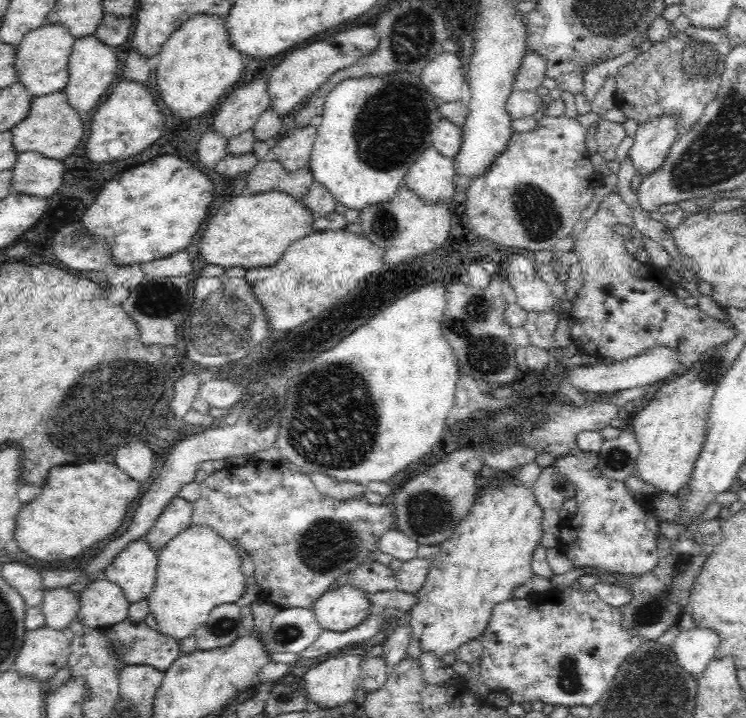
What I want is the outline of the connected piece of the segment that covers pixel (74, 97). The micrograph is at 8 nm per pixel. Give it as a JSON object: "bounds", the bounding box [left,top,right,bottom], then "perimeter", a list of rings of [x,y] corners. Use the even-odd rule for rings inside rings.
{"bounds":[64,34,120,113],"perimeter":[[[95,34],[78,38],[69,58],[70,81],[64,89],[68,93],[70,105],[78,113],[89,113],[90,110],[97,109],[101,105],[100,100],[106,94],[106,90],[114,87],[120,80],[118,67],[118,56],[113,46],[105,44]]]}

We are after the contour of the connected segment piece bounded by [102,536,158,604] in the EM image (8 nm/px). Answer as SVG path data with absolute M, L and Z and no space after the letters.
M142 536L118 552L102 577L118 584L131 604L138 602L147 598L155 588L157 556L147 537Z

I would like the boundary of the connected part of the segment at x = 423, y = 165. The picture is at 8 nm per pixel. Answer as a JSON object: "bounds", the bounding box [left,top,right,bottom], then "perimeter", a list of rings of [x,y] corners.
{"bounds":[403,145,455,201],"perimeter":[[[434,145],[420,153],[414,164],[406,170],[403,184],[424,201],[454,198],[455,168],[452,157],[444,156]]]}

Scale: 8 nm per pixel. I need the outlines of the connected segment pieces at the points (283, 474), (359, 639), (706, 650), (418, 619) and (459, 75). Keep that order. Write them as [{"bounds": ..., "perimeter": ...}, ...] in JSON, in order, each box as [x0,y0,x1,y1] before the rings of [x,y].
[{"bounds":[192,459,395,609],"perimeter":[[[252,459],[246,465],[238,466],[236,464],[229,464],[224,469],[213,472],[200,484],[200,498],[194,501],[194,510],[192,510],[192,523],[194,525],[209,526],[214,528],[216,532],[223,538],[226,538],[232,544],[240,544],[246,552],[251,552],[252,560],[255,565],[255,582],[260,586],[261,593],[258,596],[259,601],[274,605],[279,609],[288,607],[298,607],[310,609],[326,592],[332,590],[338,580],[342,576],[348,576],[351,572],[356,571],[363,563],[373,562],[376,560],[376,555],[379,550],[380,538],[391,529],[394,528],[395,517],[393,509],[388,503],[375,504],[366,501],[364,498],[336,500],[328,495],[318,492],[316,485],[311,478],[305,473],[293,473],[289,471],[284,465],[279,462],[259,461]]]},{"bounds":[300,610,390,658],"perimeter":[[[375,610],[366,620],[363,620],[358,626],[349,628],[344,632],[324,629],[320,636],[308,648],[300,652],[304,658],[314,658],[322,654],[337,654],[346,649],[355,648],[358,644],[370,640],[372,636],[379,636],[382,623],[390,615]]]},{"bounds":[672,624,720,680],"perimeter":[[[694,624],[693,628],[680,630],[672,643],[672,651],[681,668],[698,680],[708,662],[715,657],[719,644],[720,635],[716,629]]]},{"bounds":[401,474,544,658],"perimeter":[[[504,474],[504,477],[484,487],[468,509],[468,514],[454,528],[452,536],[438,545],[440,553],[430,560],[424,587],[416,594],[418,604],[408,614],[401,616],[408,623],[412,637],[421,640],[425,651],[435,650],[442,658],[446,652],[481,636],[494,606],[513,598],[514,589],[527,584],[533,575],[530,562],[534,548],[542,541],[543,527],[544,509],[538,503],[532,485],[524,485],[518,477]]]},{"bounds":[422,52,466,102],"perimeter":[[[442,52],[422,70],[423,84],[440,102],[455,101],[466,96],[466,75],[454,52]]]}]

